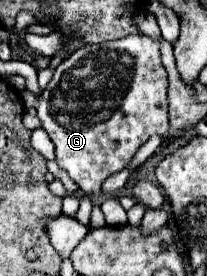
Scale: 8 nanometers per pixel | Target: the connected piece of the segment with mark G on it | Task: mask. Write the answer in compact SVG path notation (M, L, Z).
M128 34L120 40L86 44L70 54L54 72L50 84L40 94L38 118L56 146L56 164L82 188L82 192L100 192L102 182L124 170L138 148L152 136L164 136L168 124L168 78L160 60L160 42L144 34Z

